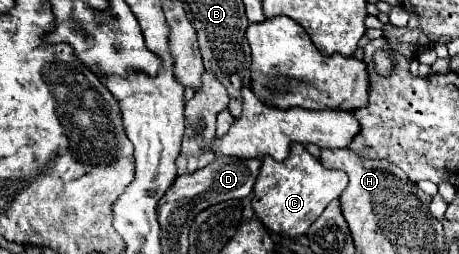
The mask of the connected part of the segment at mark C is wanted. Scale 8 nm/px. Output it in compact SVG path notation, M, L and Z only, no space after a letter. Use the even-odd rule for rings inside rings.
M292 144L286 160L276 162L270 156L262 158L262 166L254 184L252 208L258 220L276 234L286 234L296 238L306 234L310 224L324 212L324 208L340 198L342 190L348 184L348 176L344 170L330 170L320 164L302 144Z

